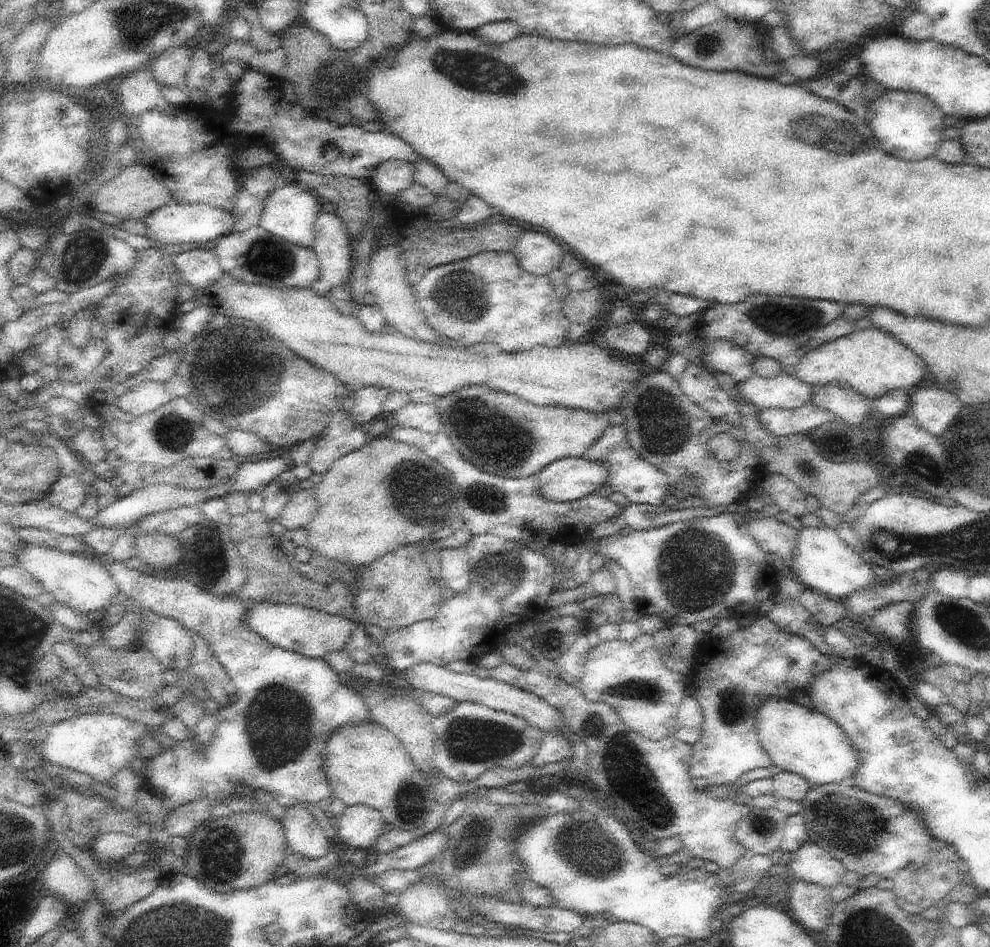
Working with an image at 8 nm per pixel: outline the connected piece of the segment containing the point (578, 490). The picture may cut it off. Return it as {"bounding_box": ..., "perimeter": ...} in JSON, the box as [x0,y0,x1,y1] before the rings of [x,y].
{"bounding_box":[536,457,608,502],"perimeter":[[[568,457],[536,475],[538,492],[554,502],[575,502],[608,483],[608,468],[586,458]]]}

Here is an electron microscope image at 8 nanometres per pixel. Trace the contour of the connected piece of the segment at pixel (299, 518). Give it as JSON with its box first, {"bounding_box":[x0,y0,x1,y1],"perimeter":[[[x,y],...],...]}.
{"bounding_box":[277,489,318,530],"perimeter":[[[301,489],[292,494],[277,520],[287,530],[306,529],[318,512],[318,508],[315,489]]]}

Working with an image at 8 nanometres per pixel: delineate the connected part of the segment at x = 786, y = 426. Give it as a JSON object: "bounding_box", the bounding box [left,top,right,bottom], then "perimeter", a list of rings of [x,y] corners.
{"bounding_box":[760,402,837,436],"perimeter":[[[807,402],[798,409],[770,407],[760,413],[760,420],[768,428],[768,432],[774,436],[807,433],[823,424],[837,421],[832,412],[822,411],[811,402]]]}

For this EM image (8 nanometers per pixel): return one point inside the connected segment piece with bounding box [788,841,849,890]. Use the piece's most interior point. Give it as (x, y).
(812, 864)

